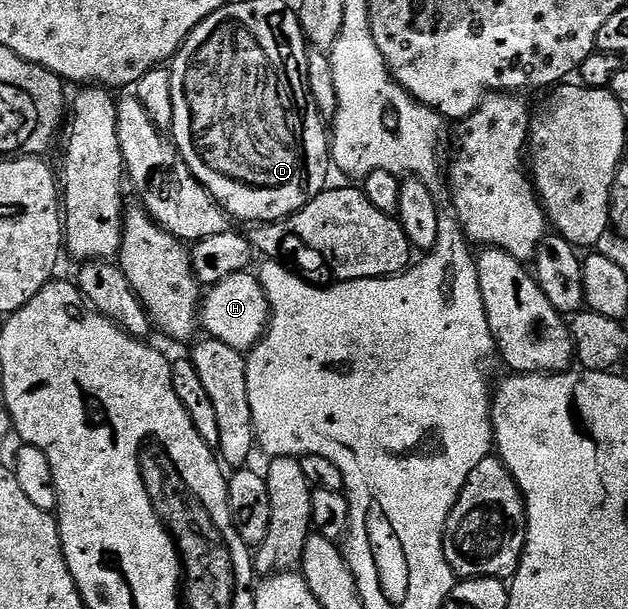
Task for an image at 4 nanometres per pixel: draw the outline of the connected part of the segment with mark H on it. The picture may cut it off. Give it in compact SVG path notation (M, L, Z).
M252 271L233 272L231 278L223 278L223 282L212 285L204 293L199 309L199 324L205 328L212 339L227 342L242 354L248 353L256 346L269 328L269 299L263 290L260 279L252 276Z

